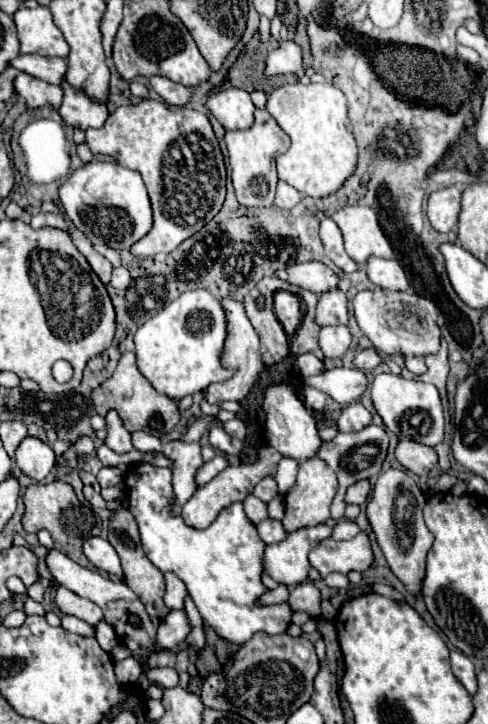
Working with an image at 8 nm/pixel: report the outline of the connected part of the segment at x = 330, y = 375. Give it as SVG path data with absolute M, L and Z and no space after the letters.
M333 368L305 379L304 384L313 388L317 386L317 390L333 398L337 404L345 406L361 398L367 388L367 378L357 368Z

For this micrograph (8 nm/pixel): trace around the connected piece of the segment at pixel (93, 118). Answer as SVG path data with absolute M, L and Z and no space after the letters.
M67 80L61 82L61 88L63 88L63 102L59 106L59 116L63 118L63 122L79 126L83 130L101 128L101 124L109 116L107 106L103 102L89 98L83 90L73 88Z

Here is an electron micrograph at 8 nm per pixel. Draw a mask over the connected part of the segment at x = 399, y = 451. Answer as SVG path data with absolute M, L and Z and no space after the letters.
M401 440L395 448L395 458L401 466L405 466L417 476L425 476L437 464L435 450L429 446L417 444L413 440Z

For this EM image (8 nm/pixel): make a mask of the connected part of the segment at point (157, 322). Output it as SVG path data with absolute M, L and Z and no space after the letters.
M189 290L183 292L177 300L165 306L159 314L149 318L135 332L135 354L139 372L151 382L151 386L173 400L179 400L187 394L203 392L213 382L223 382L231 376L229 370L221 368L221 344L225 342L225 312L221 312L219 300L207 290Z

